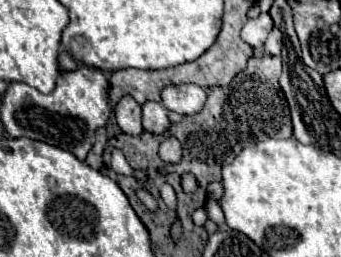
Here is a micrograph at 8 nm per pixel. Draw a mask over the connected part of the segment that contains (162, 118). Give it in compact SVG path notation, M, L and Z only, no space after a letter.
M145 102L143 104L143 130L153 134L163 134L169 130L171 122L167 118L169 110L159 102Z

